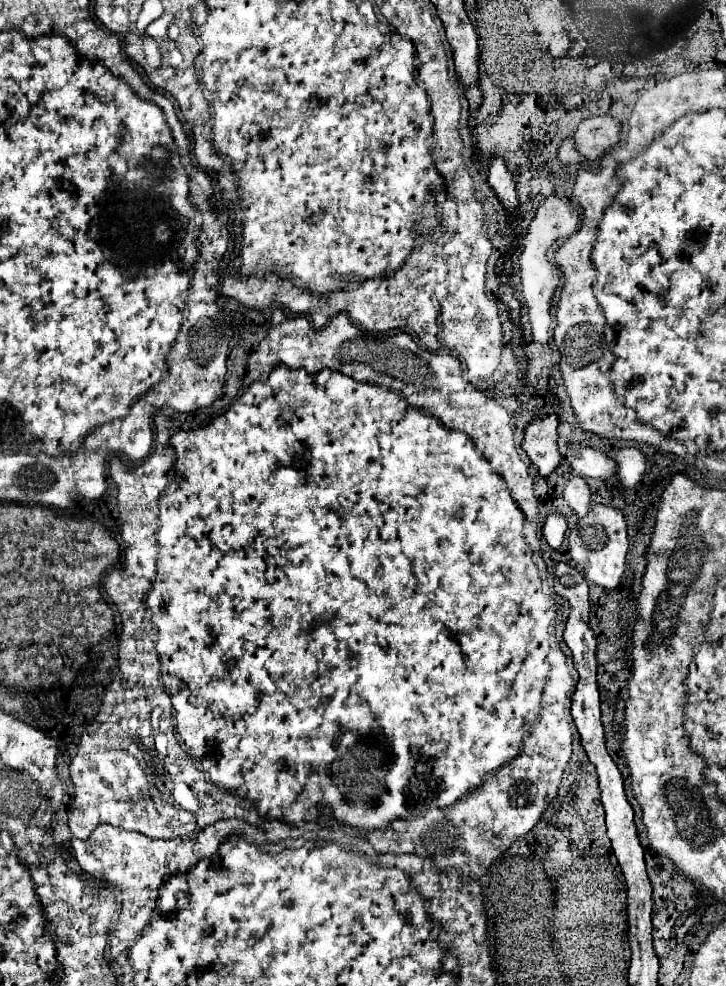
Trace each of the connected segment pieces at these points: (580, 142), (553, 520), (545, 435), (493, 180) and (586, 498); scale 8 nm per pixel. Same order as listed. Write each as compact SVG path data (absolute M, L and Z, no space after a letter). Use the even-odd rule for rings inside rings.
M608 114L586 118L578 124L574 134L576 148L586 156L586 160L598 160L606 150L620 142L620 130L622 124Z
M558 512L548 514L542 534L544 534L546 542L550 544L550 548L560 548L560 544L564 540L564 534L566 534L566 520L564 520L564 516L558 514Z
M555 414L542 420L534 420L526 428L522 448L526 450L528 458L542 476L550 476L562 460L556 440L558 440L558 417Z
M492 158L490 168L488 168L488 184L494 188L494 192L500 196L500 200L504 202L504 206L510 212L514 212L518 208L516 186L514 186L512 174L508 172L502 158Z
M582 476L572 478L572 480L566 484L562 496L564 496L564 500L568 502L568 506L570 506L580 518L588 514L588 510L590 510L590 488L588 488L588 484L586 484L586 480L584 480Z

